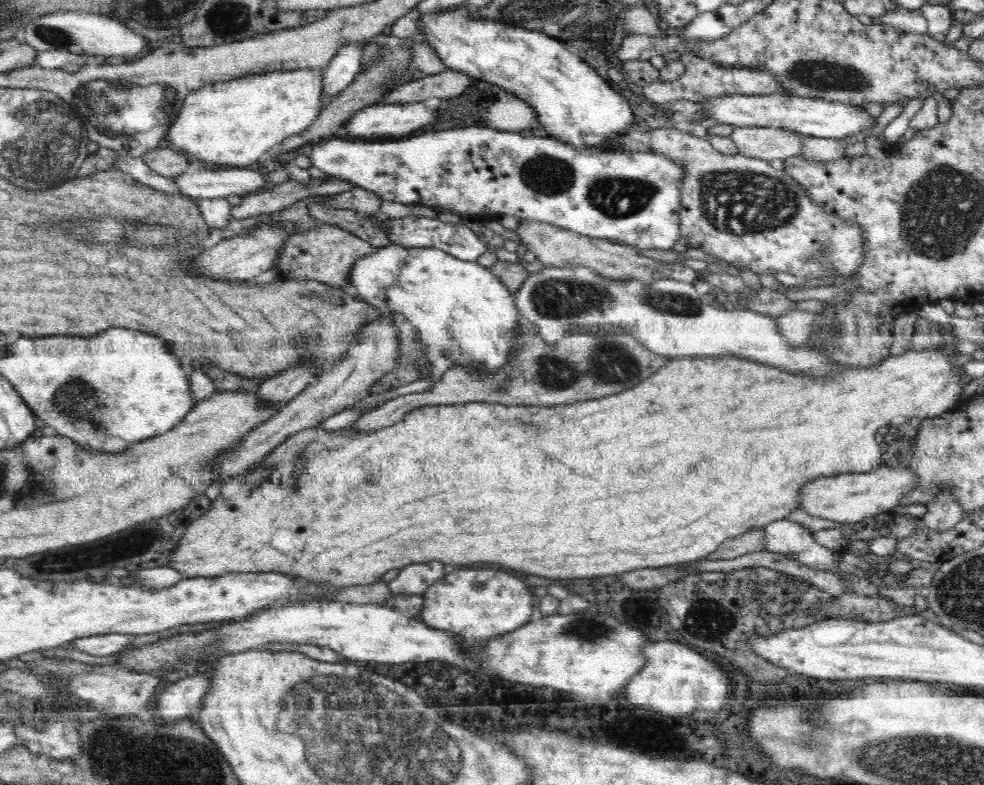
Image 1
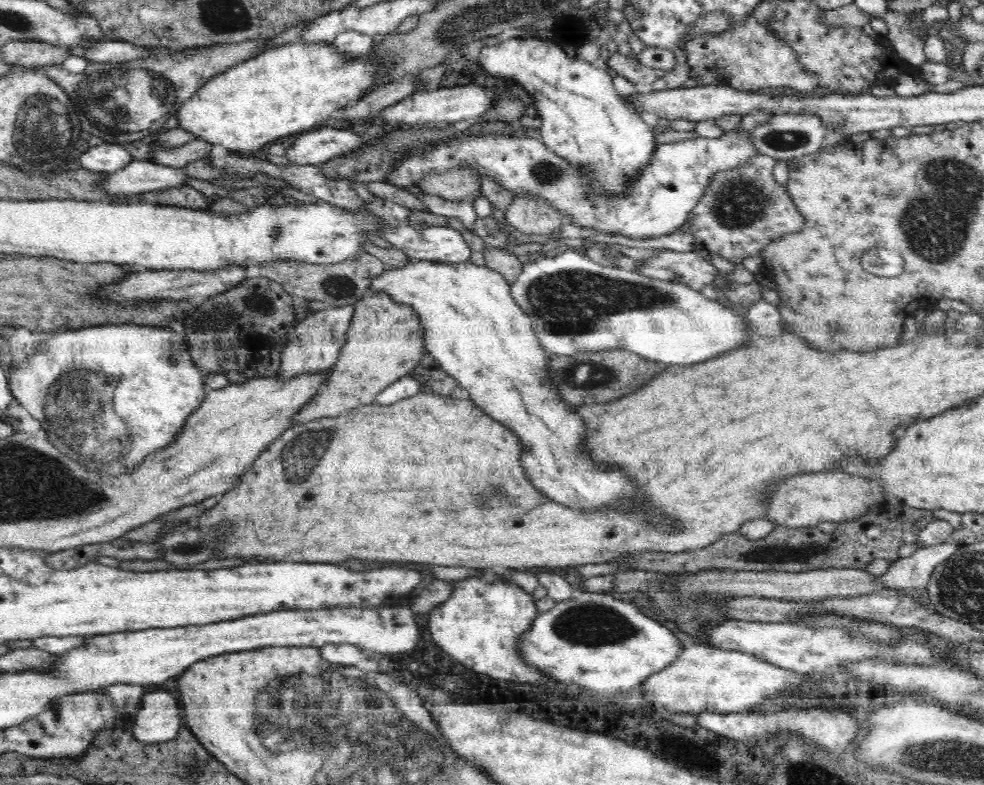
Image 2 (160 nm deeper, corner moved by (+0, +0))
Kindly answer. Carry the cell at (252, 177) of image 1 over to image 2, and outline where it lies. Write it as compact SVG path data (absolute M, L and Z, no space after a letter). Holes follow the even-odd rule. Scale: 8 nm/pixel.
M134 160L123 169L108 173L104 187L116 195L144 194L162 189L178 189L187 185L188 176L183 167L164 166L148 161Z

